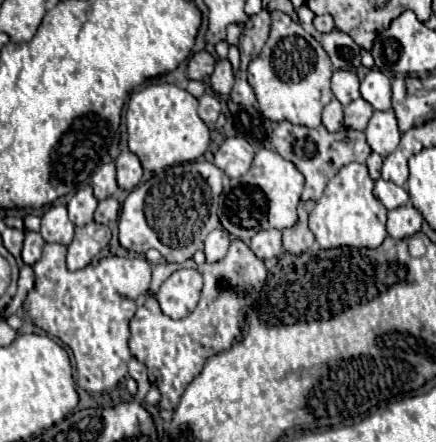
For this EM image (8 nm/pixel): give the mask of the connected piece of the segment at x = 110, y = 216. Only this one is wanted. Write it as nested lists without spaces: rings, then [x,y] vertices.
[[[105,198],[99,202],[97,210],[95,210],[95,222],[99,224],[109,224],[109,222],[115,222],[119,216],[119,202],[117,198]]]

